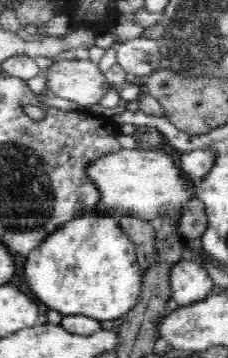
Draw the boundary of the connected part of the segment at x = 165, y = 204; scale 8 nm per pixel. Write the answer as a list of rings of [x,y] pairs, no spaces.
[[[143,148],[125,149],[110,152],[93,162],[92,166],[87,168],[88,176],[96,183],[100,189],[100,202],[96,204],[96,213],[112,216],[119,222],[123,217],[135,217],[143,220],[150,220],[156,217],[169,217],[179,219],[185,206],[194,200],[193,194],[196,184],[199,180],[188,180],[180,166],[176,165],[173,157],[165,153],[164,150],[149,150]]]

